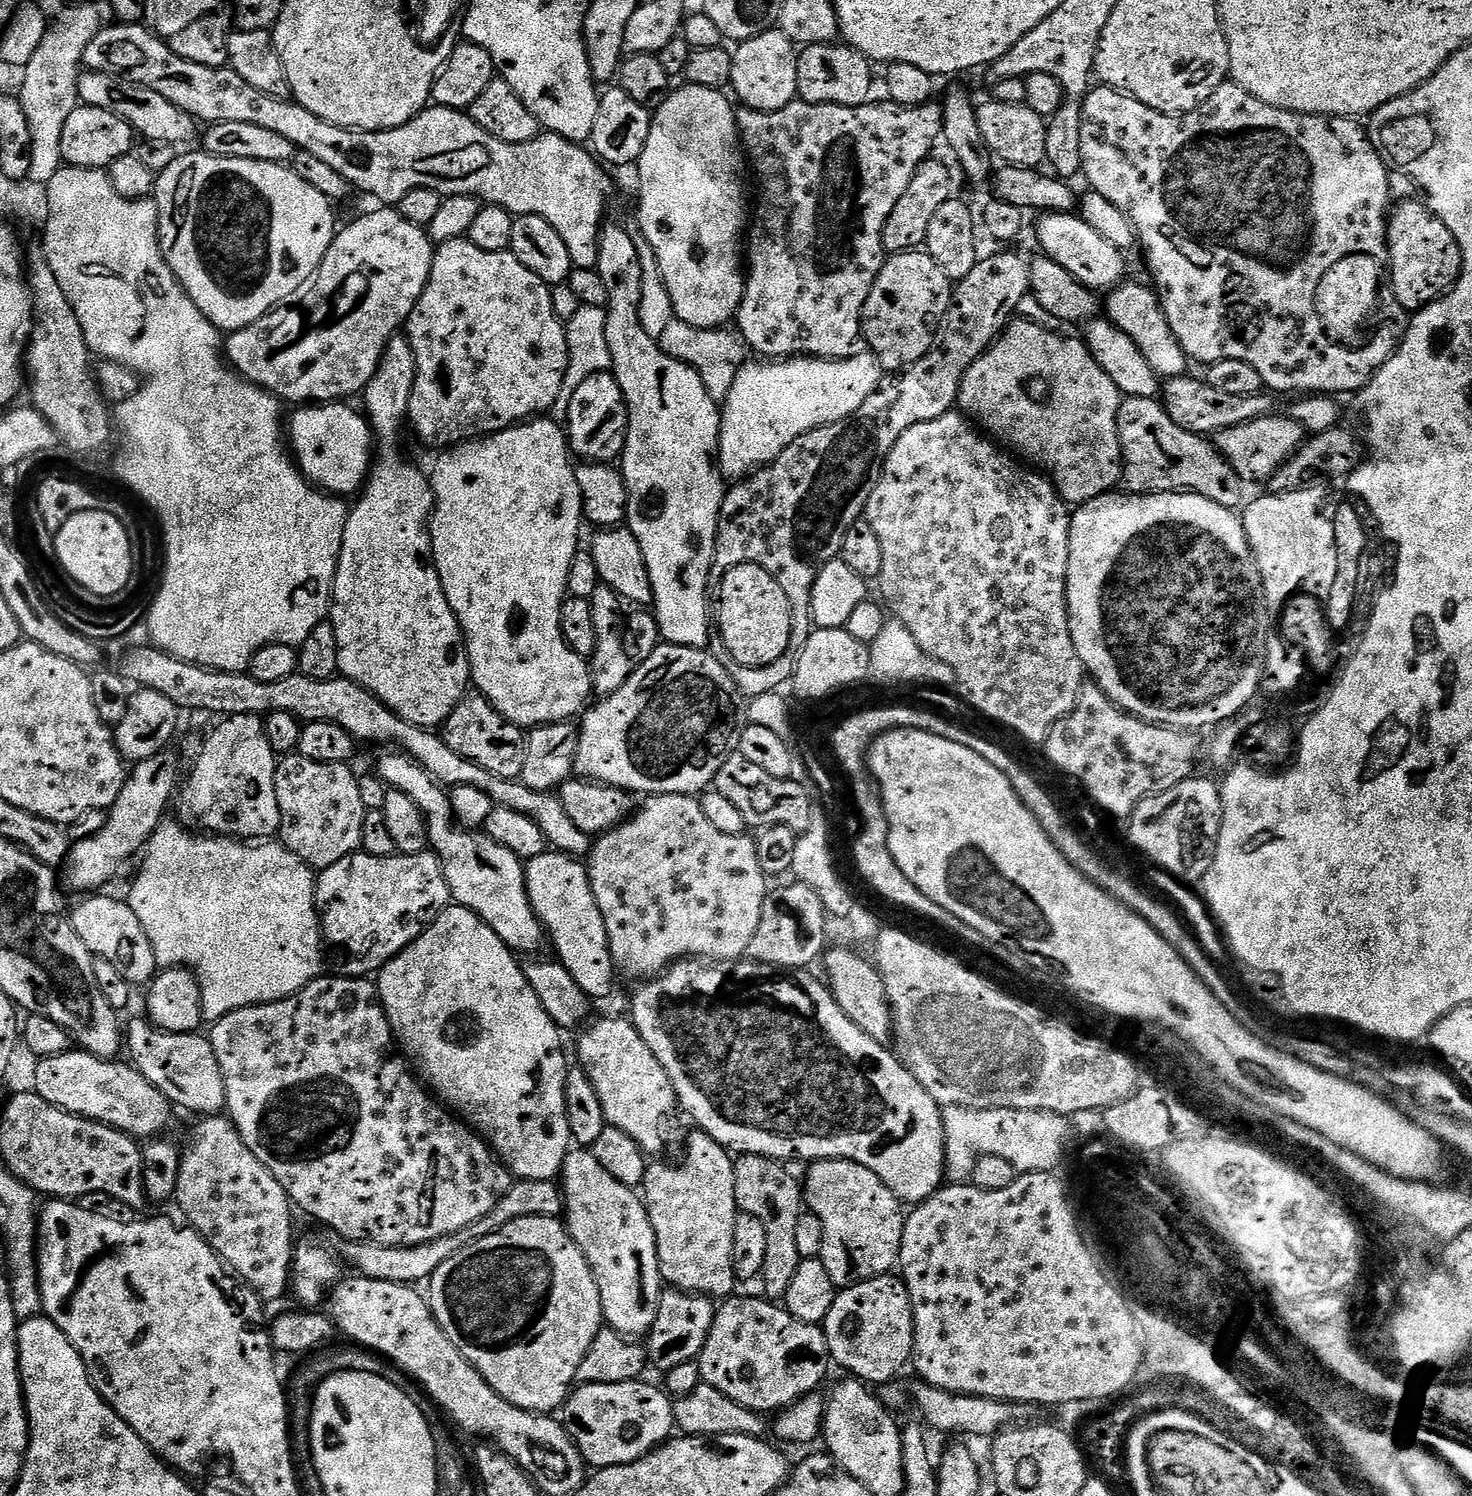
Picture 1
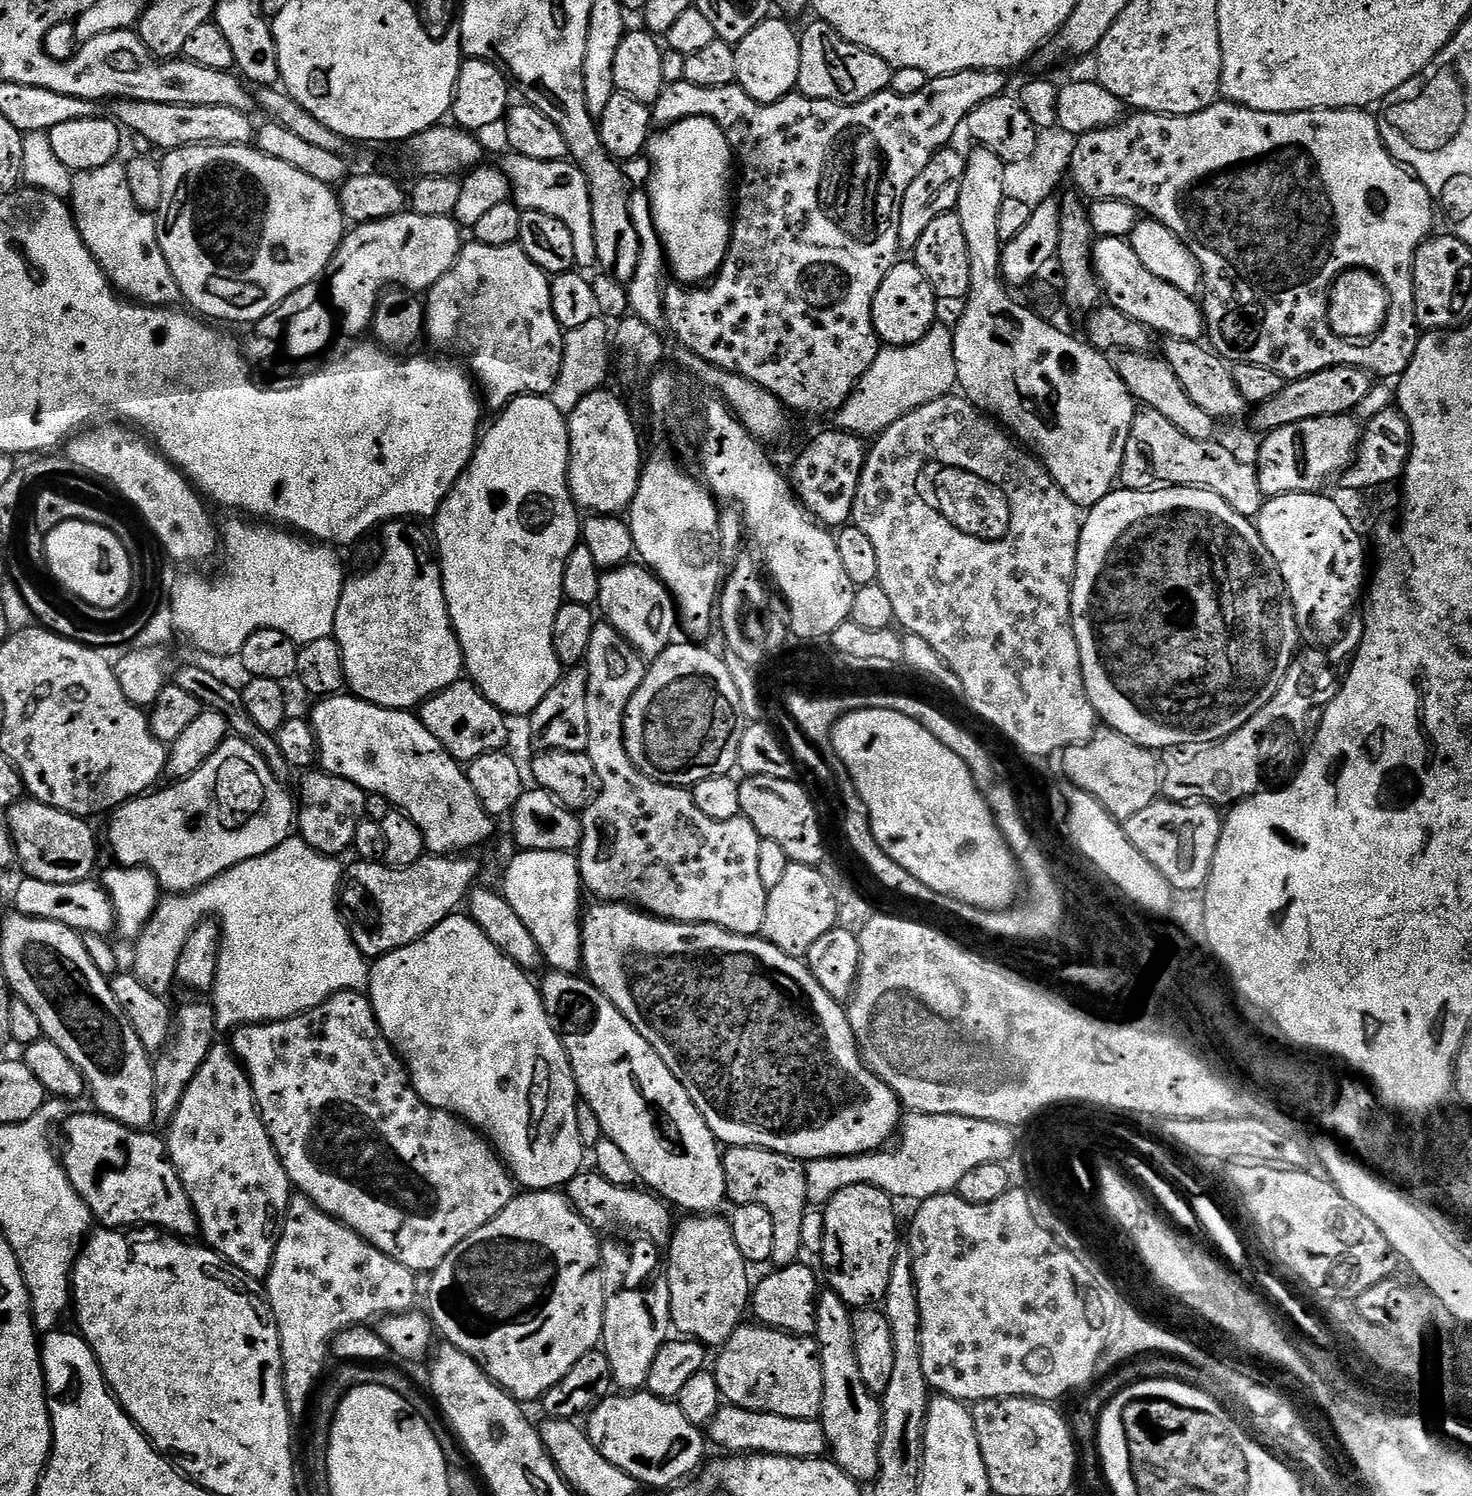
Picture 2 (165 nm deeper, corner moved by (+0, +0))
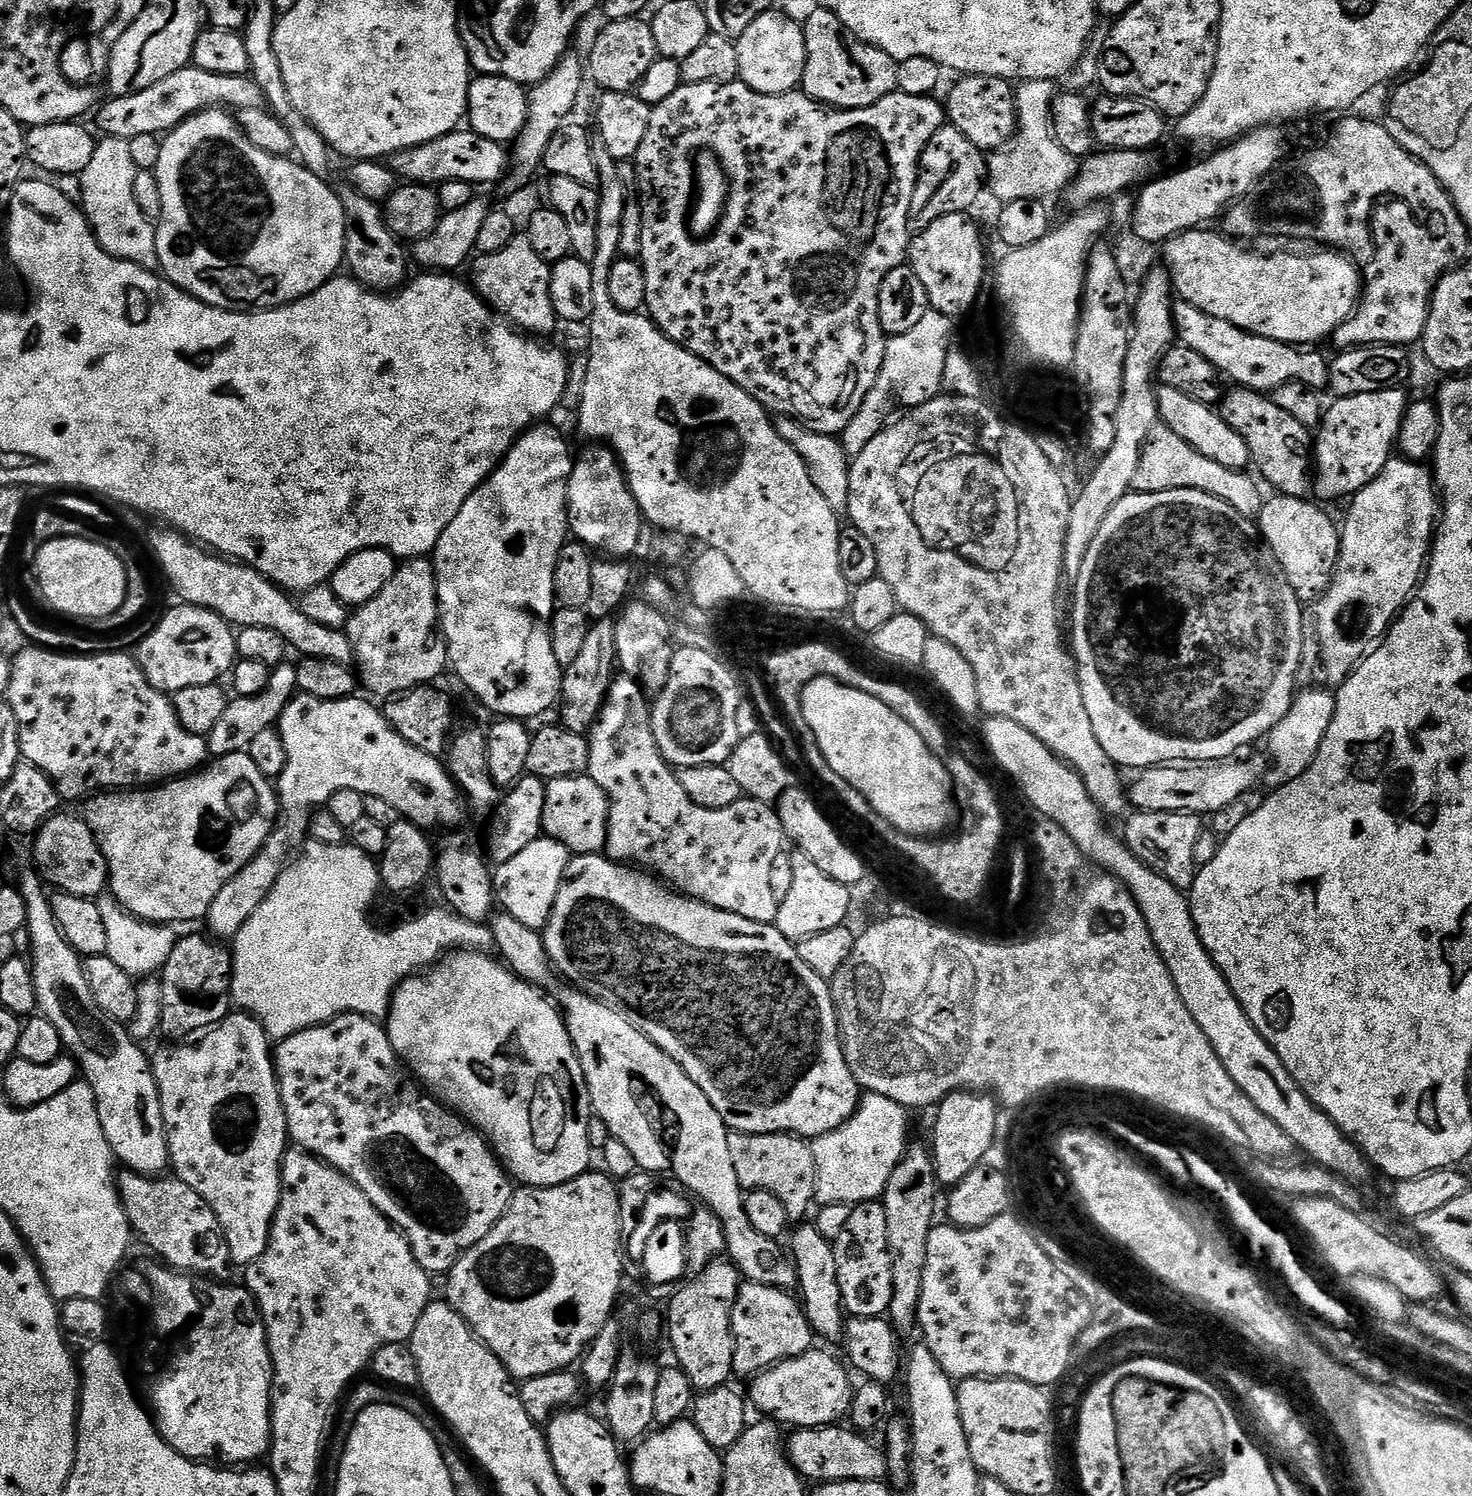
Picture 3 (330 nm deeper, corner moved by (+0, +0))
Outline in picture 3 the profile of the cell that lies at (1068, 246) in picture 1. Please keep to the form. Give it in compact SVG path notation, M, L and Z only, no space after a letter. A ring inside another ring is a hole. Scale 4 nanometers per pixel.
M1177 299L1175 301L1172 316L1176 319L1179 343L1190 346L1190 350L1198 350L1198 354L1202 354L1202 358L1206 358L1206 362L1210 362L1216 367L1221 377L1228 379L1229 376L1233 385L1252 388L1255 392L1265 394L1271 394L1275 388L1291 380L1301 380L1306 387L1317 390L1323 389L1327 385L1329 361L1323 360L1316 350L1301 351L1299 347L1255 336L1252 332L1244 332L1230 322L1222 322L1222 318L1214 318L1214 314L1206 314L1202 310L1198 310L1198 306L1190 306L1187 300Z

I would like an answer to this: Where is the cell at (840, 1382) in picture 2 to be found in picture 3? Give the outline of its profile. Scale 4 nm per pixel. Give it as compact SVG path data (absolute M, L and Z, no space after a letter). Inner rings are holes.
M804 1222L799 1225L796 1233L793 1231L792 1248L790 1247L790 1259L796 1265L796 1283L798 1296L804 1305L804 1313L810 1322L813 1333L824 1340L839 1341L846 1331L846 1313L842 1302L842 1286L838 1286L838 1262L834 1262L833 1241L822 1238L822 1234L816 1229L815 1223Z

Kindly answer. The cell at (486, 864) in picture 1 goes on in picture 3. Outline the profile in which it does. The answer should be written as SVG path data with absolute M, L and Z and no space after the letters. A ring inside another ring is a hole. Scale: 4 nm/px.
M297 694L280 715L278 727L282 742L286 742L286 770L282 770L278 777L280 815L276 821L276 829L264 843L262 850L258 850L258 854L250 863L242 866L242 870L238 870L234 878L230 878L230 882L226 882L222 890L218 890L214 902L210 902L206 917L207 935L220 942L235 940L238 930L242 930L242 926L250 922L250 914L254 914L254 910L262 906L270 890L274 890L274 882L278 882L285 868L292 863L309 839L308 823L312 821L314 806L327 805L328 799L338 794L338 790L354 790L365 797L383 798L390 802L390 806L394 806L394 810L400 812L403 819L425 830L452 828L463 822L466 797L448 773L445 761L441 757L426 754L426 750L418 750L418 746L410 746L410 742L406 742L406 738L402 738L402 734L398 734L390 726L383 711L371 704L371 699L360 699L323 700Z

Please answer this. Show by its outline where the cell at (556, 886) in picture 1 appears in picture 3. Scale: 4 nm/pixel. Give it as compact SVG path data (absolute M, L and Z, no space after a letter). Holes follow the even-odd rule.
M547 838L530 842L530 846L526 846L526 850L521 850L516 857L510 858L510 862L495 865L492 873L492 891L495 903L503 911L509 912L514 918L518 918L518 922L522 922L522 926L530 926L537 930L543 929L548 922L548 915L552 913L554 898L558 898L560 885L566 879L569 859L569 850L566 846L562 846L562 842Z

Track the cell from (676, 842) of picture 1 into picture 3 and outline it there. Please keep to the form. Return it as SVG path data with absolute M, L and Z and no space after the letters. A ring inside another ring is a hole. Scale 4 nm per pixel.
M620 674L615 677L608 691L608 696L604 700L604 705L600 711L600 717L596 719L596 724L591 732L587 733L588 745L590 746L590 762L588 763L587 776L602 788L608 799L608 837L604 852L608 859L623 862L629 866L636 865L649 873L655 874L663 883L671 886L675 891L690 897L692 900L700 900L710 908L726 910L738 914L742 918L750 918L750 922L762 922L763 924L775 924L780 909L780 901L774 898L774 893L770 891L770 870L774 867L774 858L785 851L786 837L784 827L780 821L780 815L776 813L775 807L771 804L763 804L761 800L742 798L734 802L734 806L726 806L726 810L706 810L698 806L682 790L680 777L674 771L671 764L662 758L658 750L658 742L654 742L654 730L652 729L652 709L649 697L646 695L640 683L634 678Z

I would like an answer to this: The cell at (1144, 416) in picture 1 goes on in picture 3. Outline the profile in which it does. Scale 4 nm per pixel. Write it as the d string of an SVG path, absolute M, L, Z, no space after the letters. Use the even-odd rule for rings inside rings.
M1157 423L1150 438L1144 443L1142 462L1138 462L1138 471L1134 474L1131 491L1202 490L1234 506L1234 510L1238 510L1238 514L1242 514L1248 520L1255 521L1264 509L1266 496L1265 493L1260 493L1261 485L1257 477L1247 476L1248 474L1244 470L1230 470L1226 466L1221 466L1219 462L1206 458L1206 454L1198 454L1198 450L1194 450L1190 442L1182 442L1182 438L1174 434L1174 430L1170 430L1165 424Z

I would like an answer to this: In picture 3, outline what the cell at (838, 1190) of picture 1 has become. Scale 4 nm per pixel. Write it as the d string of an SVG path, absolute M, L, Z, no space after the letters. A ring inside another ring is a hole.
M880 1200L857 1204L852 1208L848 1231L836 1241L834 1262L838 1262L838 1286L842 1286L845 1313L852 1318L880 1318L890 1306L894 1294L894 1270L886 1242L886 1210Z

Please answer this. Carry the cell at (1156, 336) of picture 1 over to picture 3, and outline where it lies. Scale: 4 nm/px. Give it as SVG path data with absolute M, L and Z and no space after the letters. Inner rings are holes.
M1232 386L1223 393L1222 415L1229 426L1246 442L1252 455L1255 471L1262 477L1265 485L1273 484L1275 491L1281 496L1309 495L1314 488L1314 436L1298 418L1286 414L1282 406L1274 406L1274 402L1263 392L1255 392L1252 388Z

